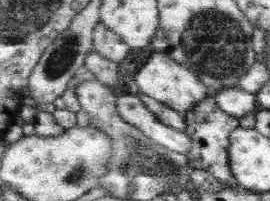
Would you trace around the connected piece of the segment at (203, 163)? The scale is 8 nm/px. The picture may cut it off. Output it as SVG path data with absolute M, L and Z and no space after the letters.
M208 97L190 113L185 113L187 129L186 132L191 136L193 145L186 157L190 160L192 170L205 170L211 172L221 183L235 181L235 174L231 170L231 157L229 146L231 145L230 135L234 129L240 126L240 118L223 111L216 103L216 99Z

